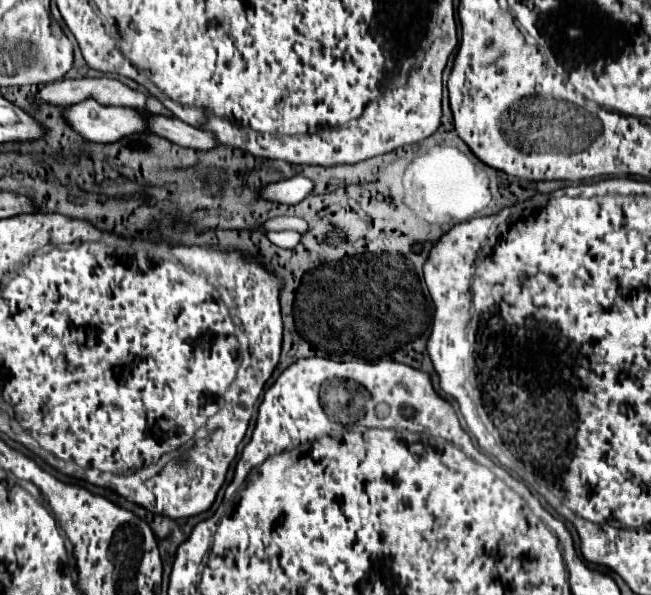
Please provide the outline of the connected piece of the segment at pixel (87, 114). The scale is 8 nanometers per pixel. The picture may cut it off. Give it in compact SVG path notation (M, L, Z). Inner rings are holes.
M95 100L61 108L65 124L89 142L115 142L123 136L145 132L145 114L135 108L107 108Z

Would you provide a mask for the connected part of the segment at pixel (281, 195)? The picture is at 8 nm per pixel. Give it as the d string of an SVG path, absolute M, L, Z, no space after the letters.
M293 176L289 180L279 180L259 188L259 198L279 202L279 204L299 204L313 190L313 182L305 176Z

